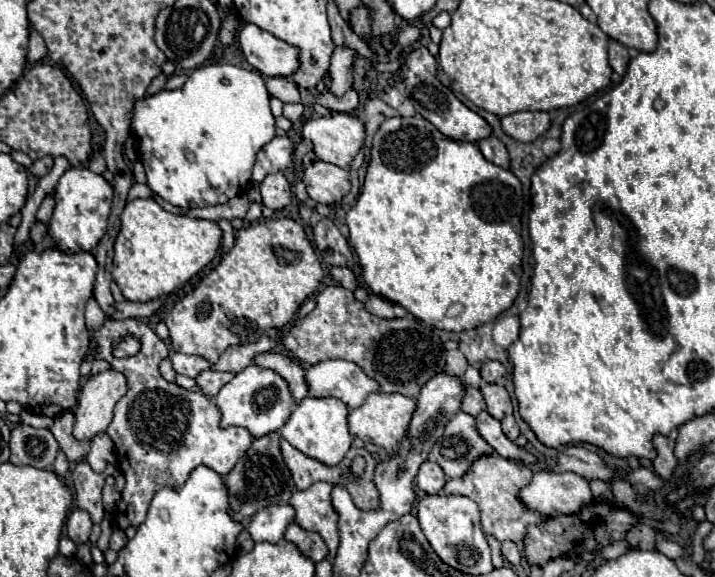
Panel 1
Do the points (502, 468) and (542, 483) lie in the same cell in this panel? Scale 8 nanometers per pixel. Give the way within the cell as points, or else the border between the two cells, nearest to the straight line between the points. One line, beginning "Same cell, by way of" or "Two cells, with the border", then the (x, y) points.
Two cells, with the border (533, 474), (532, 482), (521, 488), (520, 499), (531, 512), (537, 511), (542, 515), (547, 515), (549, 518)

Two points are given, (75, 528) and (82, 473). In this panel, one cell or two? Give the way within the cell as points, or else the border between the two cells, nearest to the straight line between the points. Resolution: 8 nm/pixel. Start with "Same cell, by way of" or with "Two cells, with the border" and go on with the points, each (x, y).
Two cells, with the border (74, 507), (86, 511), (86, 513), (90, 515), (90, 519), (92, 520), (93, 524)

